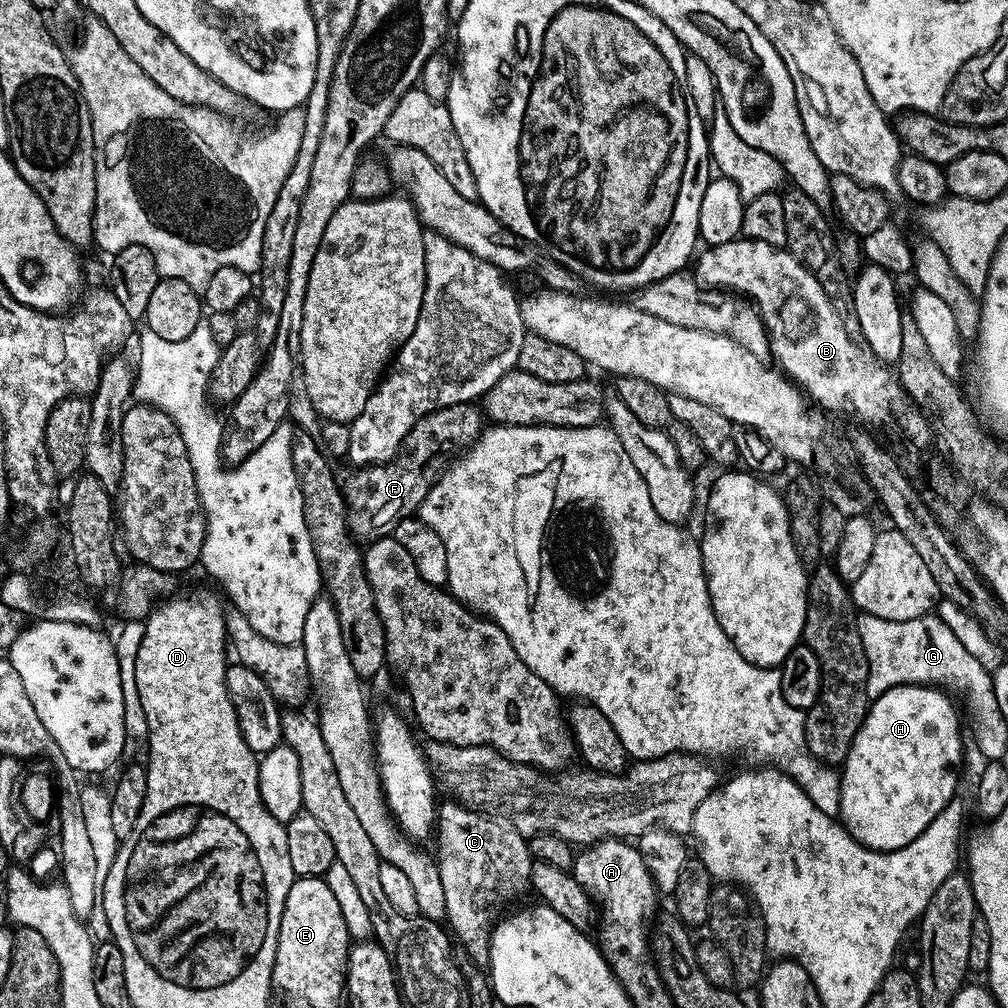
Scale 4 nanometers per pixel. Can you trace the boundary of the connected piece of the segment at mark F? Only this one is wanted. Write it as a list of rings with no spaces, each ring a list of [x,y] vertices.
[[[471,403],[440,408],[423,416],[409,430],[400,443],[399,454],[391,460],[357,467],[356,473],[342,484],[344,504],[348,507],[348,529],[353,537],[360,542],[371,541],[387,529],[384,528],[387,524],[392,526],[401,518],[411,517],[441,473],[480,439],[480,420],[481,409]]]

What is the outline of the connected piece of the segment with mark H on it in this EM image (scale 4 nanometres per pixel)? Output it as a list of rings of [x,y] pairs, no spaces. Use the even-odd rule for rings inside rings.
[[[901,684],[897,688],[886,690],[881,696],[875,697],[871,701],[868,715],[865,716],[858,734],[848,751],[848,757],[844,759],[842,771],[840,772],[840,815],[838,817],[844,829],[858,841],[863,848],[869,848],[875,852],[893,852],[899,848],[906,847],[910,842],[914,842],[926,830],[930,822],[940,811],[953,799],[956,792],[956,763],[960,760],[960,728],[956,725],[956,712],[952,709],[952,704],[943,696],[943,691],[932,686],[921,686],[919,684]]]

